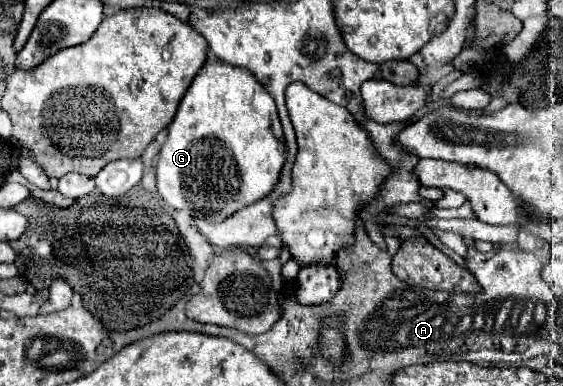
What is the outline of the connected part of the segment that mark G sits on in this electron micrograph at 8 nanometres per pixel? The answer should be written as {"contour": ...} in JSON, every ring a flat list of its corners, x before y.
{"contour":[[207,59,187,89,175,119,167,127,169,135,157,157,157,187,163,201,173,209,187,209,207,221,223,221,245,205,263,199,273,191,287,157,281,121,275,99,251,75,251,71,219,59]]}

